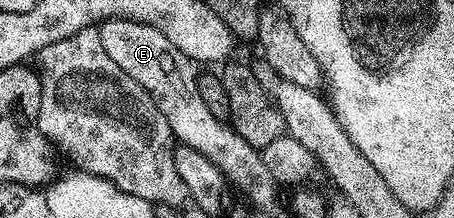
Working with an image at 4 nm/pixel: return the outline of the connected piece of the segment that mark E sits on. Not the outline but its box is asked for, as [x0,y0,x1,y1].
[98,17,276,199]

